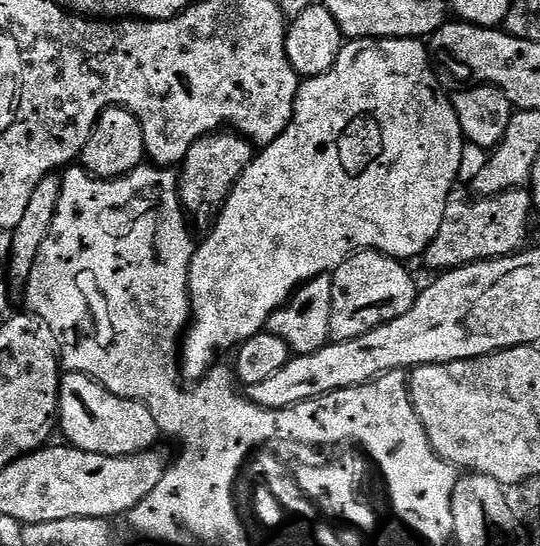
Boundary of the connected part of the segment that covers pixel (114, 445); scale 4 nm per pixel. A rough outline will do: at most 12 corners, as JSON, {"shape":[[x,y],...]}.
{"shape":[[66,372],[60,434],[104,456],[149,450],[160,438],[142,402]]}

